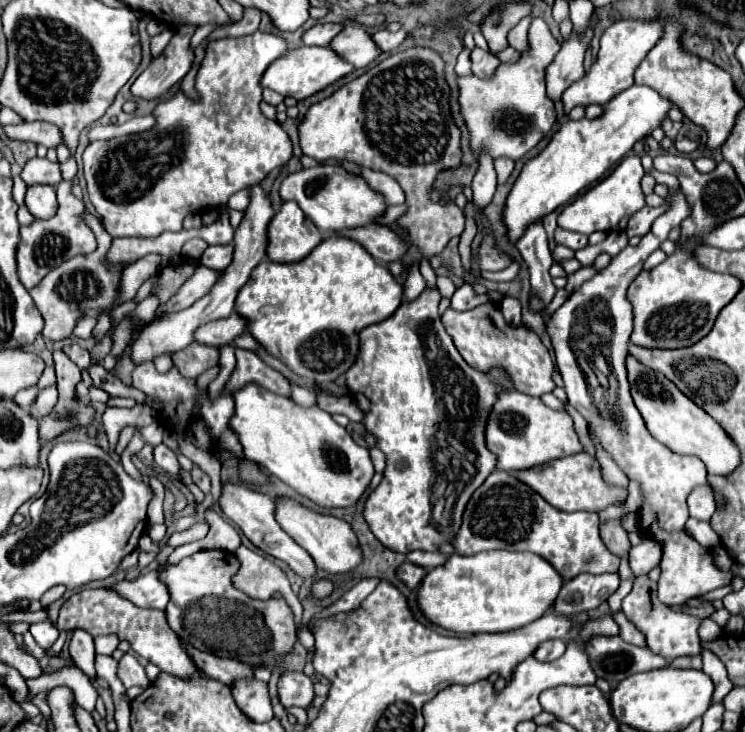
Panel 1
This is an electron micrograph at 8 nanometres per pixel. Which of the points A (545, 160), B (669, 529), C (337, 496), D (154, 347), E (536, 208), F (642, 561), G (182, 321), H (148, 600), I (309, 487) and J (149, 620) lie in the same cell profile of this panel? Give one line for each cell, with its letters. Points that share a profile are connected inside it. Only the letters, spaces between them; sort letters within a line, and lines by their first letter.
A E
B
C I
D G
F
H
J

